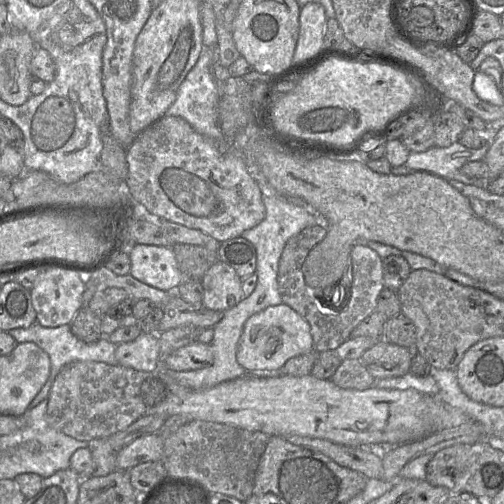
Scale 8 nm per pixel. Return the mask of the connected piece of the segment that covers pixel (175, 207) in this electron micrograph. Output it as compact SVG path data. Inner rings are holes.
M163 116L141 133L135 135L133 143L126 150L126 160L128 164L128 174L125 182L131 194L131 199L140 207L142 214L150 216L153 219L168 220L188 228L198 229L212 236L219 242L223 242L235 237L240 237L244 231L257 226L266 216L266 207L262 200L261 190L251 177L244 158L238 153L222 154L214 143L198 133L187 121L180 117Z

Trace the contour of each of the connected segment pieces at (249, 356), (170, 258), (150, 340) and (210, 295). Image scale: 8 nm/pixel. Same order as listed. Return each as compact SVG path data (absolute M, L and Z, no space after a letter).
M285 303L269 306L250 316L243 326L236 358L247 372L280 371L285 363L314 349L309 323Z
M135 244L128 246L130 274L154 288L177 293L181 273L172 247Z
M142 333L137 339L117 345L118 365L138 371L154 372L160 368L160 341L158 334Z
M218 260L206 271L201 280L204 289L203 306L218 311L234 307L245 298L242 281L234 268Z

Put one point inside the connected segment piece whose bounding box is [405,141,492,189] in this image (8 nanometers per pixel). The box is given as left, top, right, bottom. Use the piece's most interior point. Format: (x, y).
(446, 162)

